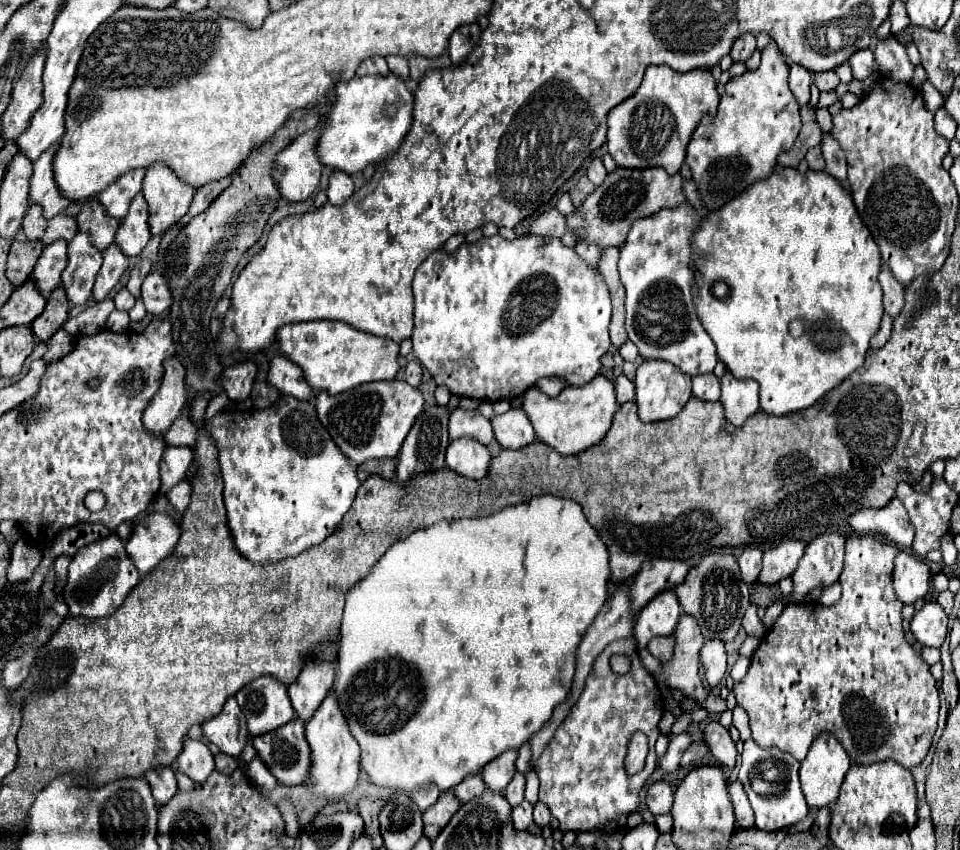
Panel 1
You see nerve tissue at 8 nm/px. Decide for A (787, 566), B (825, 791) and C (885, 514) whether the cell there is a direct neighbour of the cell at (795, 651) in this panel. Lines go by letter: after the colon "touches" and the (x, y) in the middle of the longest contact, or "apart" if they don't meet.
A: apart
B: touches (836, 738)
C: touches (881, 537)

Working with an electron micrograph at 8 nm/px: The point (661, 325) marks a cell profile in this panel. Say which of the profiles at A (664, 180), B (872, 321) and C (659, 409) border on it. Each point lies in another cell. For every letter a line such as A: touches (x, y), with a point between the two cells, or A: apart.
A: touches (648, 216)
B: touches (693, 296)
C: touches (672, 364)

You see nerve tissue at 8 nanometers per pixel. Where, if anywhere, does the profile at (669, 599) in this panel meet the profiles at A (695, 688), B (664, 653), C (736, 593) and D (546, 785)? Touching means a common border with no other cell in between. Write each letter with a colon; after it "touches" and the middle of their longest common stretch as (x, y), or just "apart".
A: touches (676, 623)
B: touches (658, 636)
C: touches (678, 601)
D: touches (635, 642)

